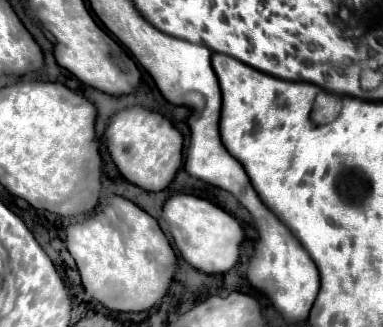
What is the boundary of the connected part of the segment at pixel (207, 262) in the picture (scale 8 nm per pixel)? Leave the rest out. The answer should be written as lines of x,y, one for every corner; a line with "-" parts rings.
187,193
173,195
163,207
161,227
171,233
175,247
183,255
183,259
203,273
225,275
239,263
245,231
231,213
207,199

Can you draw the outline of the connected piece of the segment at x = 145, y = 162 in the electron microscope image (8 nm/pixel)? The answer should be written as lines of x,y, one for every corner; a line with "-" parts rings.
131,107
113,115
107,131
107,149
121,175
145,191
163,191
183,163
183,135
161,113

